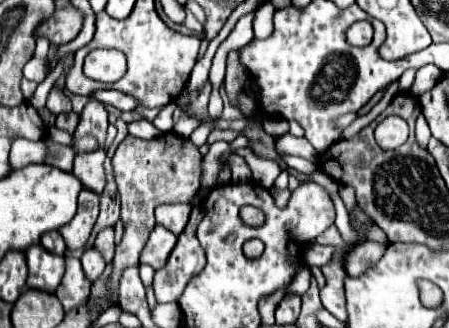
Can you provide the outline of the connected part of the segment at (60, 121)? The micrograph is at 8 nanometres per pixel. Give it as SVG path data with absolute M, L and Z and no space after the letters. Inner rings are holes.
M71 111L71 113L59 115L57 121L55 121L55 127L57 127L57 129L63 129L63 131L67 131L67 133L73 133L75 127L77 127L77 123L79 123L79 115Z

